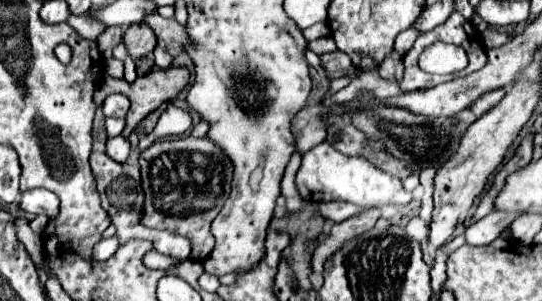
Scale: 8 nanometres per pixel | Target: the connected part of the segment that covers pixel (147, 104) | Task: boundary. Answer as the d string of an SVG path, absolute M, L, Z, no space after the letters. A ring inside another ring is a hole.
M181 67L181 69L153 69L153 71L149 71L149 73L141 75L141 77L137 77L133 83L127 83L125 79L113 79L113 77L105 75L103 83L101 83L99 89L95 91L95 99L105 97L107 93L123 93L123 95L127 95L127 97L131 99L131 109L129 109L129 113L127 113L127 117L125 117L127 127L123 129L123 137L129 137L129 135L135 131L135 127L137 127L151 111L155 111L161 103L165 103L165 101L169 101L171 97L175 97L175 95L187 85L187 81L189 81L189 71L183 69L183 67Z

